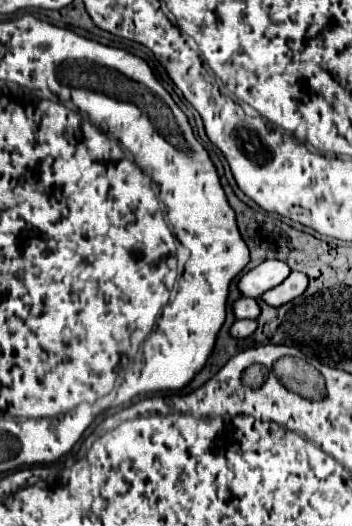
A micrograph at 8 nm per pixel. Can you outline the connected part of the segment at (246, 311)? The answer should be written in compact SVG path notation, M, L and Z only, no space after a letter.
M241 297L233 303L233 313L235 313L235 319L257 319L261 309L259 309L255 299Z

